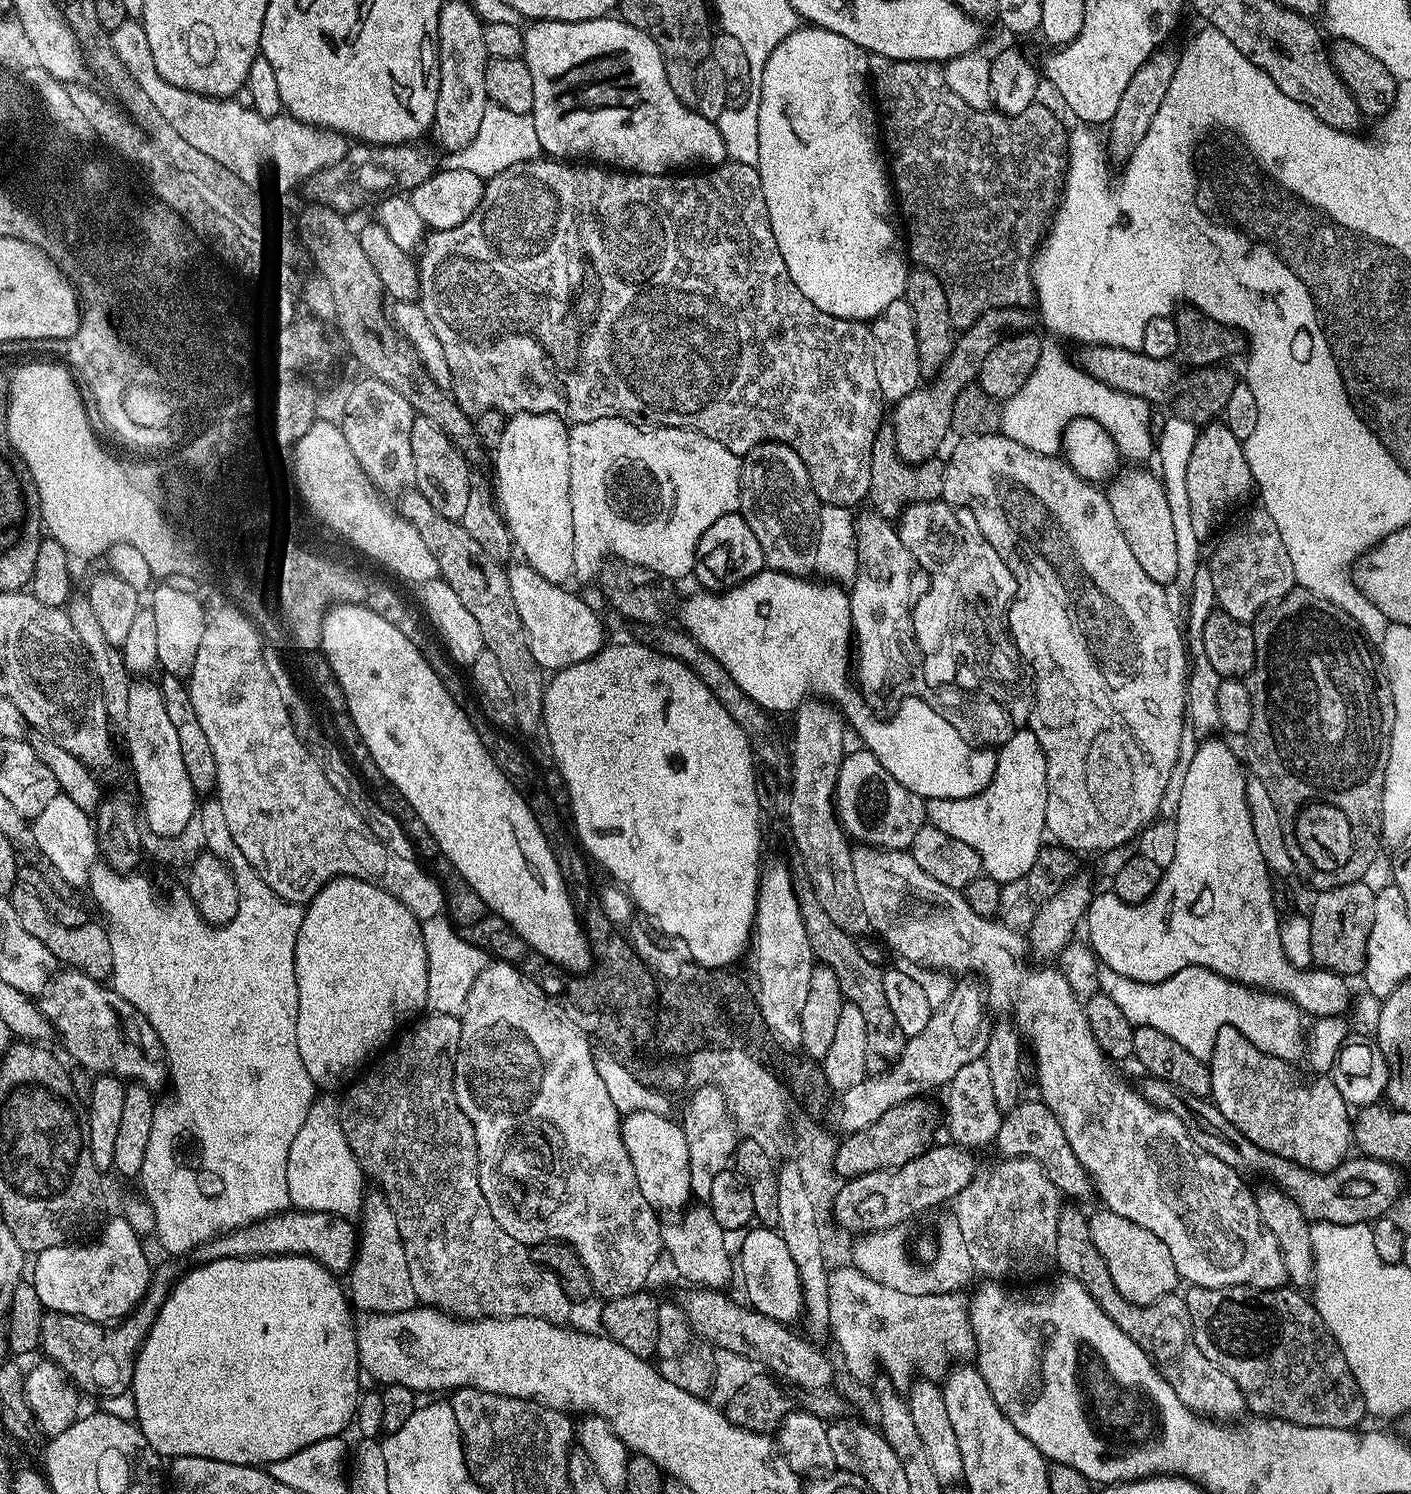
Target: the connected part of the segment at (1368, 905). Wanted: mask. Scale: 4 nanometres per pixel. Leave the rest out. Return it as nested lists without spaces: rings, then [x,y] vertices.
[[[1355,880],[1346,886],[1325,888],[1312,904],[1310,922],[1310,950],[1312,964],[1325,972],[1335,972],[1345,978],[1359,977],[1366,962],[1366,946],[1370,926],[1374,926],[1374,902],[1377,889],[1364,880]]]

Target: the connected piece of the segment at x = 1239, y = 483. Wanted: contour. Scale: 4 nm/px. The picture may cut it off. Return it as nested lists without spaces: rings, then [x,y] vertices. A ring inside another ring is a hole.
[[[1223,422],[1206,424],[1199,429],[1186,468],[1186,491],[1190,517],[1193,519],[1193,534],[1200,542],[1211,534],[1212,528],[1219,529],[1229,519],[1228,511],[1231,508],[1238,507],[1248,495],[1253,495],[1254,481],[1246,462],[1243,443],[1230,434]]]

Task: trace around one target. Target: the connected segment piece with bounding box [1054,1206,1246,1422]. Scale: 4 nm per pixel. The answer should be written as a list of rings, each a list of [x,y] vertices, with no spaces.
[[[1064,1206],[1060,1209],[1058,1246],[1056,1247],[1054,1264],[1055,1267],[1058,1266],[1064,1271],[1061,1273],[1065,1277],[1082,1282],[1082,1286],[1086,1286],[1086,1290],[1094,1298],[1094,1302],[1098,1302],[1098,1306],[1102,1306],[1104,1313],[1131,1340],[1136,1340],[1138,1346],[1142,1346],[1142,1350],[1147,1352],[1153,1364],[1164,1373],[1166,1382],[1170,1384],[1174,1394],[1178,1394],[1178,1398],[1182,1398],[1182,1402],[1189,1410],[1217,1422],[1236,1422],[1232,1420],[1238,1419],[1237,1421],[1239,1421],[1245,1415],[1245,1413],[1243,1414],[1243,1412],[1246,1412],[1244,1395],[1234,1382],[1234,1378],[1230,1378],[1230,1374],[1226,1374],[1218,1366],[1214,1366],[1214,1362],[1210,1362],[1210,1358],[1206,1358],[1206,1354],[1202,1354],[1202,1350],[1198,1350],[1198,1342],[1192,1340],[1192,1323],[1190,1322],[1188,1307],[1184,1304],[1183,1299],[1179,1295],[1173,1294],[1153,1304],[1131,1304],[1126,1302],[1126,1298],[1122,1298],[1122,1294],[1118,1294],[1118,1290],[1114,1286],[1114,1280],[1110,1278],[1110,1270],[1106,1270],[1106,1262],[1102,1262],[1102,1254],[1098,1254],[1098,1250],[1090,1238],[1088,1216],[1085,1213],[1080,1213],[1076,1208]]]

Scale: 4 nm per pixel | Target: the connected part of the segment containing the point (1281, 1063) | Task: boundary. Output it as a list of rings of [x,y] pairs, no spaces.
[[[1222,1026],[1212,1039],[1212,1059],[1207,1061],[1207,1065],[1210,1070],[1212,1103],[1222,1110],[1222,1114],[1226,1114],[1226,1118],[1243,1136],[1250,1138],[1250,1142],[1312,1172],[1329,1172],[1337,1164],[1344,1163],[1344,1140],[1353,1139],[1354,1128],[1351,1123],[1344,1124],[1346,1105],[1332,1078],[1309,1074],[1307,1071],[1299,1072],[1295,1063],[1258,1050],[1232,1026]]]

